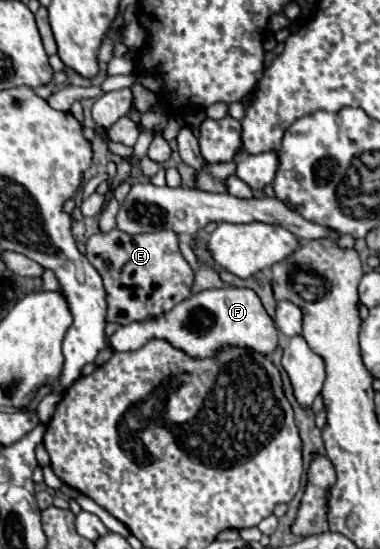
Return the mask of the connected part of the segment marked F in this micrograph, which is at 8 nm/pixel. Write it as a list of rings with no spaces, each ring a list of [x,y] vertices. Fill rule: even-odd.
[[[236,286],[202,290],[198,294],[192,294],[188,300],[182,300],[180,304],[176,304],[176,308],[172,308],[172,312],[160,318],[120,326],[110,336],[110,348],[118,352],[136,350],[150,338],[168,340],[172,346],[188,352],[188,356],[212,356],[212,352],[220,352],[220,348],[224,348],[226,344],[252,348],[262,354],[272,354],[280,346],[280,330],[260,304],[256,292]]]

